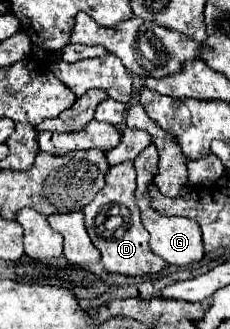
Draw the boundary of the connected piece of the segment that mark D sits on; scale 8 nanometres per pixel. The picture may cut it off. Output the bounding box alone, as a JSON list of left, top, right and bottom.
[82,163,166,277]

